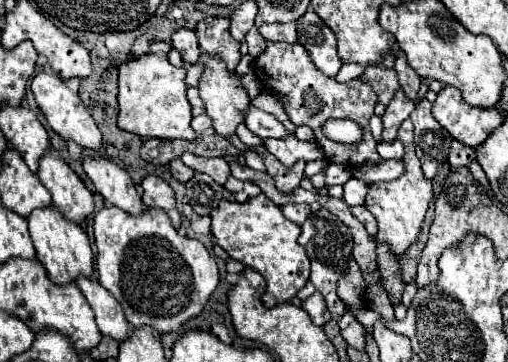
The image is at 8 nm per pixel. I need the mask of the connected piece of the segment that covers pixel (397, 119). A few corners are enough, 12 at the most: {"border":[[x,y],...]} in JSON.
{"border":[[398,89],[382,115],[382,139],[392,143],[416,107]]}

